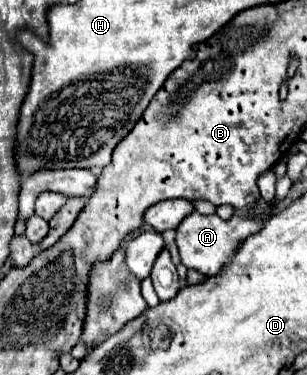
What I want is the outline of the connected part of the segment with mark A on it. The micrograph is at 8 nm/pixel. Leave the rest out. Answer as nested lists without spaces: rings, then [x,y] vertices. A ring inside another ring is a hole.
[[[189,214],[179,226],[177,226],[177,238],[175,244],[181,254],[181,262],[187,268],[199,270],[205,276],[213,276],[221,266],[225,266],[225,260],[231,258],[231,252],[237,250],[237,246],[253,232],[261,230],[263,218],[245,218],[245,216],[231,216],[229,220],[221,220],[217,214],[213,216],[203,216],[203,214]]]

